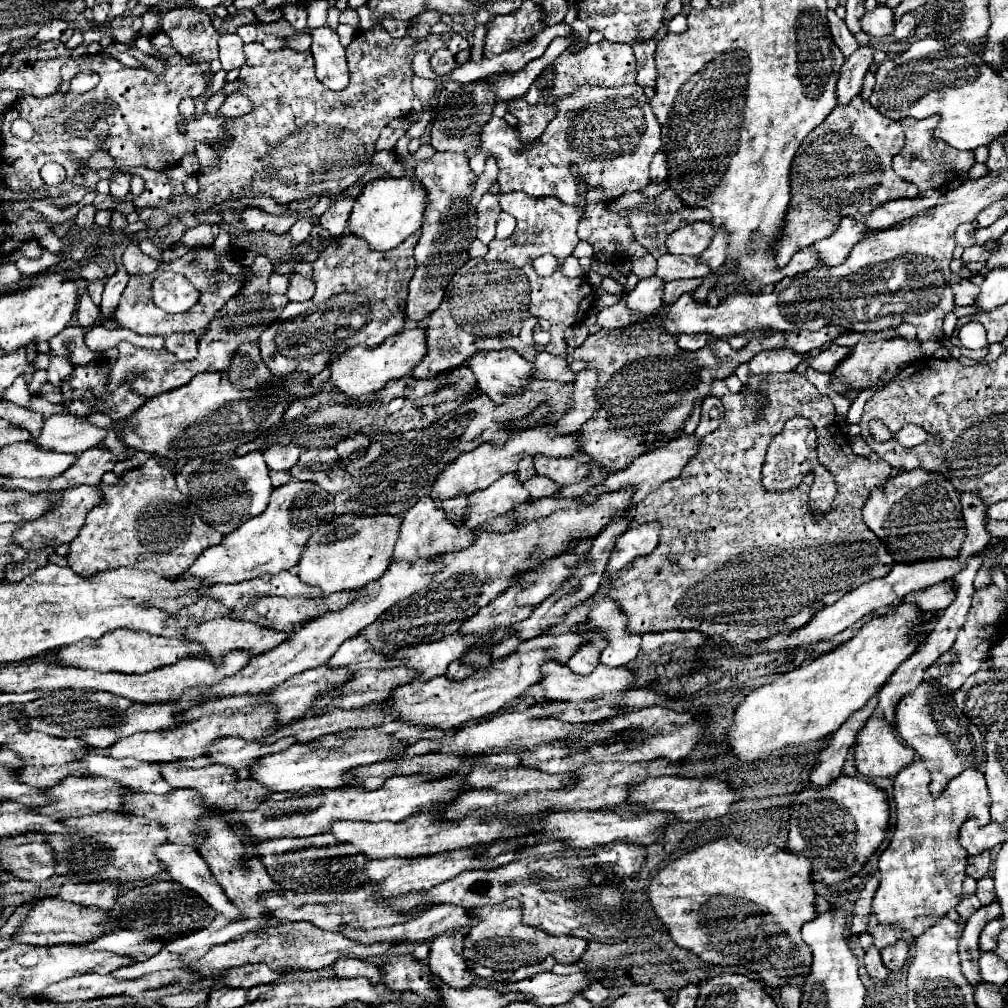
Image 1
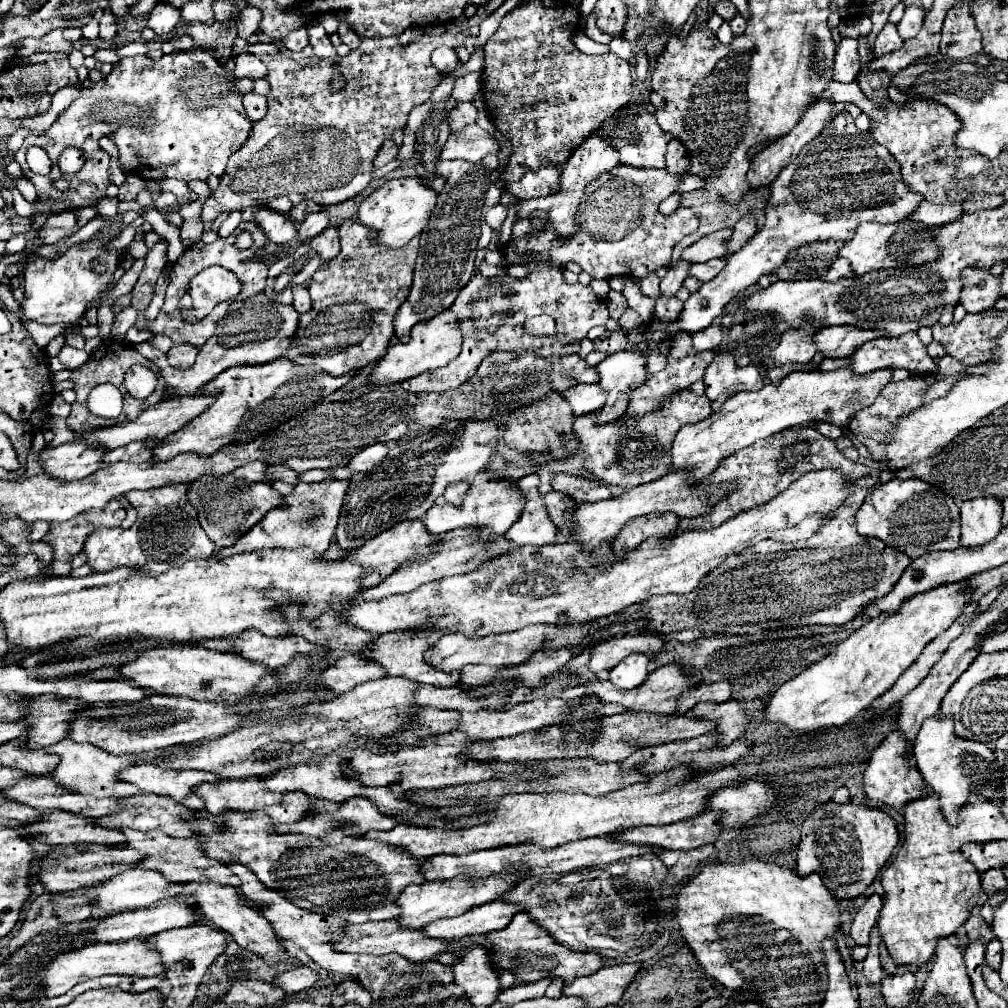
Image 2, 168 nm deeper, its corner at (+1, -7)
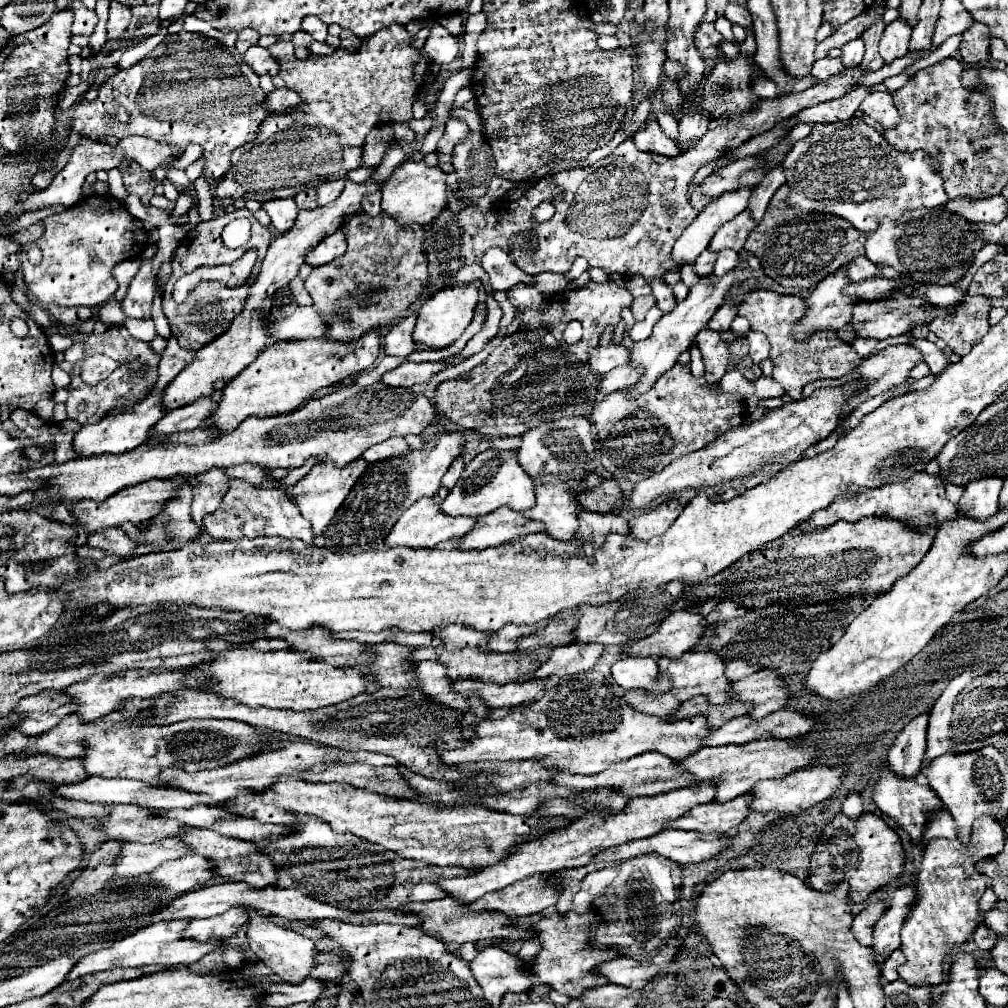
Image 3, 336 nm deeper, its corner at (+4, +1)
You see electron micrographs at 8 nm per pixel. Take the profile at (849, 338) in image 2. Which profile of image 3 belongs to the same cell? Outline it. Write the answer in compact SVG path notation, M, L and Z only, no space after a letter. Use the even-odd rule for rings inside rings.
M900 296L900 302L880 300L876 304L854 304L850 326L858 338L884 340L910 332L914 322L930 322L938 310L938 306L926 308L922 300L906 296Z

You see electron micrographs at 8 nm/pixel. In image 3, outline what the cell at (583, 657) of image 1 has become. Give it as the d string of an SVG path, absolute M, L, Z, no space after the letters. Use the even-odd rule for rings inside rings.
M680 610L680 612L672 612L672 614L660 624L660 628L658 628L654 634L646 636L646 638L642 638L642 640L636 640L636 642L632 642L632 644L626 644L624 650L622 650L622 654L624 654L624 656L678 658L678 656L682 656L684 652L692 650L692 648L696 646L698 638L704 636L704 634L710 634L710 632L706 632L706 620L704 620L704 616L698 614L698 612Z

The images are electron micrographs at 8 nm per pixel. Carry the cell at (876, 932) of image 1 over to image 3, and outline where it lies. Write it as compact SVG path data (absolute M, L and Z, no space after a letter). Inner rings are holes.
M894 950L894 952L892 952L892 954L882 962L882 978L884 978L886 982L896 980L896 978L898 978L896 968L898 968L902 962L904 962L902 952L900 952L900 950Z

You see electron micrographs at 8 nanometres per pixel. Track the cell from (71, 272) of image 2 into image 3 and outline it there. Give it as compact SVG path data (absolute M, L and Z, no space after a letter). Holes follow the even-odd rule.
M86 196L66 212L46 218L44 226L42 262L34 266L26 258L24 248L24 254L20 254L24 284L40 306L58 304L92 308L108 302L118 288L112 276L114 264L138 254L148 244L142 222L128 214L124 202L110 196Z

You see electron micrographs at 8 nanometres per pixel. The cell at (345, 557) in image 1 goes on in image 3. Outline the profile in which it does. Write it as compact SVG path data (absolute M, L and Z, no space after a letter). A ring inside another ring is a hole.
M420 498L416 504L412 504L400 520L392 526L388 536L384 538L386 546L410 546L410 548L436 548L440 542L454 540L468 530L472 530L476 518L466 516L448 516L440 510L440 504L434 498Z

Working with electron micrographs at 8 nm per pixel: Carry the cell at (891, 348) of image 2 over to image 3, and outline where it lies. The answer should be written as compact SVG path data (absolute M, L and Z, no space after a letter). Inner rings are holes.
M914 338L914 340L912 340L912 342L908 342L908 344L920 350L920 354L924 356L924 362L928 364L928 368L930 368L930 372L932 372L932 374L940 374L940 372L950 364L950 362L948 362L948 358L942 354L942 350L940 350L940 348L936 348L930 340Z

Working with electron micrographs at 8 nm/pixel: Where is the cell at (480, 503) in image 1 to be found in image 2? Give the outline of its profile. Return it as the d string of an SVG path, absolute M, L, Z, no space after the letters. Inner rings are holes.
M529 474L519 480L519 488L527 496L525 512L521 518L505 532L507 538L513 540L517 546L545 546L557 544L557 526L551 522L547 506L543 502L543 494L539 492L539 478L537 474Z

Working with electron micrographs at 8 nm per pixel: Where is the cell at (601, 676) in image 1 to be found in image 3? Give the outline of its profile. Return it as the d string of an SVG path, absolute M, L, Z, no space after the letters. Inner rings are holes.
M684 652L680 658L660 658L658 660L660 678L672 680L672 694L684 702L694 696L706 696L708 704L724 704L728 702L730 682L724 678L724 662L720 656L712 652Z

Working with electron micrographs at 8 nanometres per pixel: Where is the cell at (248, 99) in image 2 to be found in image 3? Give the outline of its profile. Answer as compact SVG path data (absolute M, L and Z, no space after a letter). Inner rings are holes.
M280 88L280 90L266 94L262 108L270 110L270 112L286 112L286 110L292 110L294 106L298 106L298 104L300 104L300 96L294 90Z

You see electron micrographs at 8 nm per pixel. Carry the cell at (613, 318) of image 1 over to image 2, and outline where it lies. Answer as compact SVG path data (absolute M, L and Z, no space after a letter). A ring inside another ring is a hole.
M627 308L627 310L625 310L625 314L619 318L619 322L621 322L621 326L623 326L623 330L625 330L625 332L635 330L635 328L639 328L639 326L643 324L641 316L639 316L635 310L631 310L631 308Z

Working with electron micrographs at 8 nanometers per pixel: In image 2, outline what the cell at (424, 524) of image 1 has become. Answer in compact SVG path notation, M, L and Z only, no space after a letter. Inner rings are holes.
M485 470L473 478L471 488L467 490L461 506L453 506L453 504L433 506L421 520L425 522L425 526L431 534L443 534L443 532L455 530L455 528L471 528L471 526L491 528L493 532L505 534L513 526L513 522L519 520L523 508L525 508L525 496L519 490L519 486L511 480L511 476L505 472L499 474L493 470Z

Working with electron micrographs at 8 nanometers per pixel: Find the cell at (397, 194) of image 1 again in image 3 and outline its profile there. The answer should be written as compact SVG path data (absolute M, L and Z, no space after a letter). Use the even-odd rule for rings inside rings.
M406 160L400 166L396 166L392 176L382 184L382 212L388 212L388 216L392 216L400 226L410 226L410 224L428 226L444 208L444 204L448 204L446 182L444 182L444 172L438 166L428 168L424 166L424 162Z

